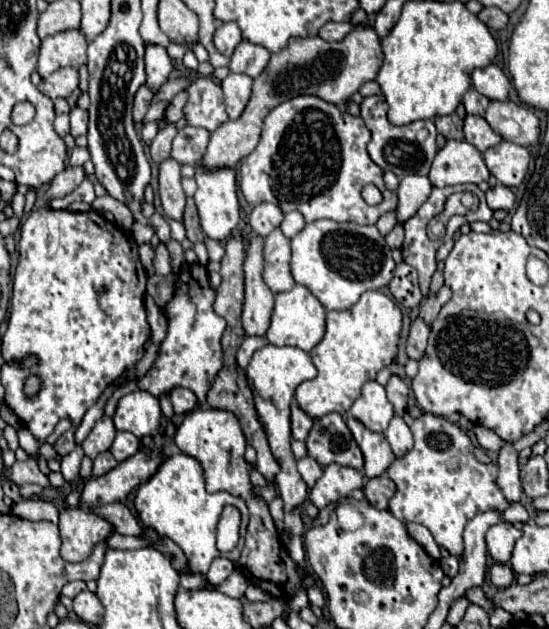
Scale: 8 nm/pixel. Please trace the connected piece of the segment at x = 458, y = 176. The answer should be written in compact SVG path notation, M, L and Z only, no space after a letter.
M446 140L438 150L432 170L428 174L432 186L444 188L454 184L480 184L488 180L490 172L476 146L466 140Z

